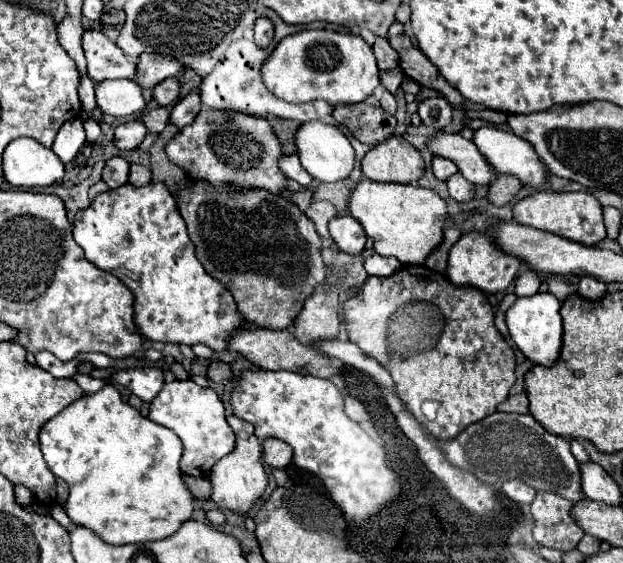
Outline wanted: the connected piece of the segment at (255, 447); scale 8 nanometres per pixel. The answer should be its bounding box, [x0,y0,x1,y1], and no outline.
[209,416,269,516]

